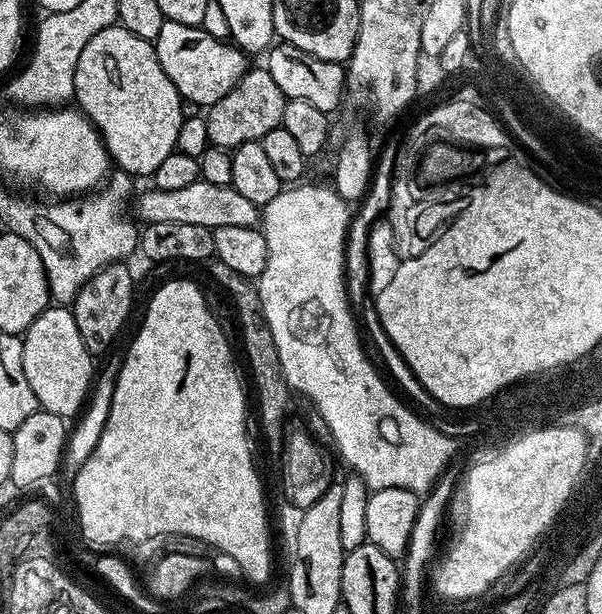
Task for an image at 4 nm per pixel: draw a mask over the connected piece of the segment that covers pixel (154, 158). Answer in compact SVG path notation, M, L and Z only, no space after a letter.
M115 25L96 33L96 37L92 37L88 45L84 45L80 61L76 61L73 102L102 136L113 166L117 170L127 171L131 177L153 176L164 157L176 150L183 121L180 115L182 99L176 85L172 85L168 73L164 73L160 65L155 44L151 40L136 37L136 33L128 33L128 29L123 27Z

